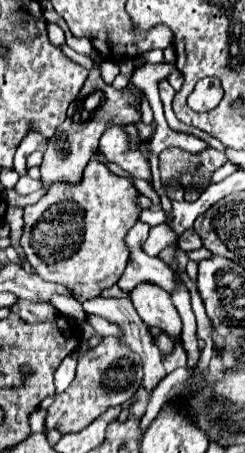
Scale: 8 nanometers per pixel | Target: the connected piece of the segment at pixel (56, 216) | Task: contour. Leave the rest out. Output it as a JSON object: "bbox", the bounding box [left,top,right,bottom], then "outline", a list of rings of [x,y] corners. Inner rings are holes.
{"bbox":[21,158,141,304],"outline":[[[93,158],[79,184],[55,184],[37,204],[25,206],[21,236],[25,258],[43,280],[69,288],[81,304],[99,296],[103,288],[117,284],[129,262],[125,236],[141,212],[135,198],[131,180],[115,176]]]}

